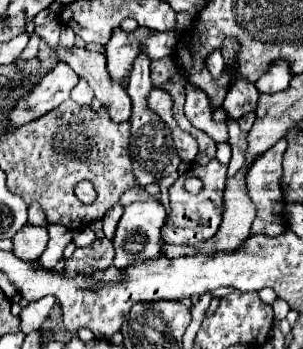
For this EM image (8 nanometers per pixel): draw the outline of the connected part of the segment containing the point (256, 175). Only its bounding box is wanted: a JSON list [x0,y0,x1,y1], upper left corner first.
[245,139,287,237]

